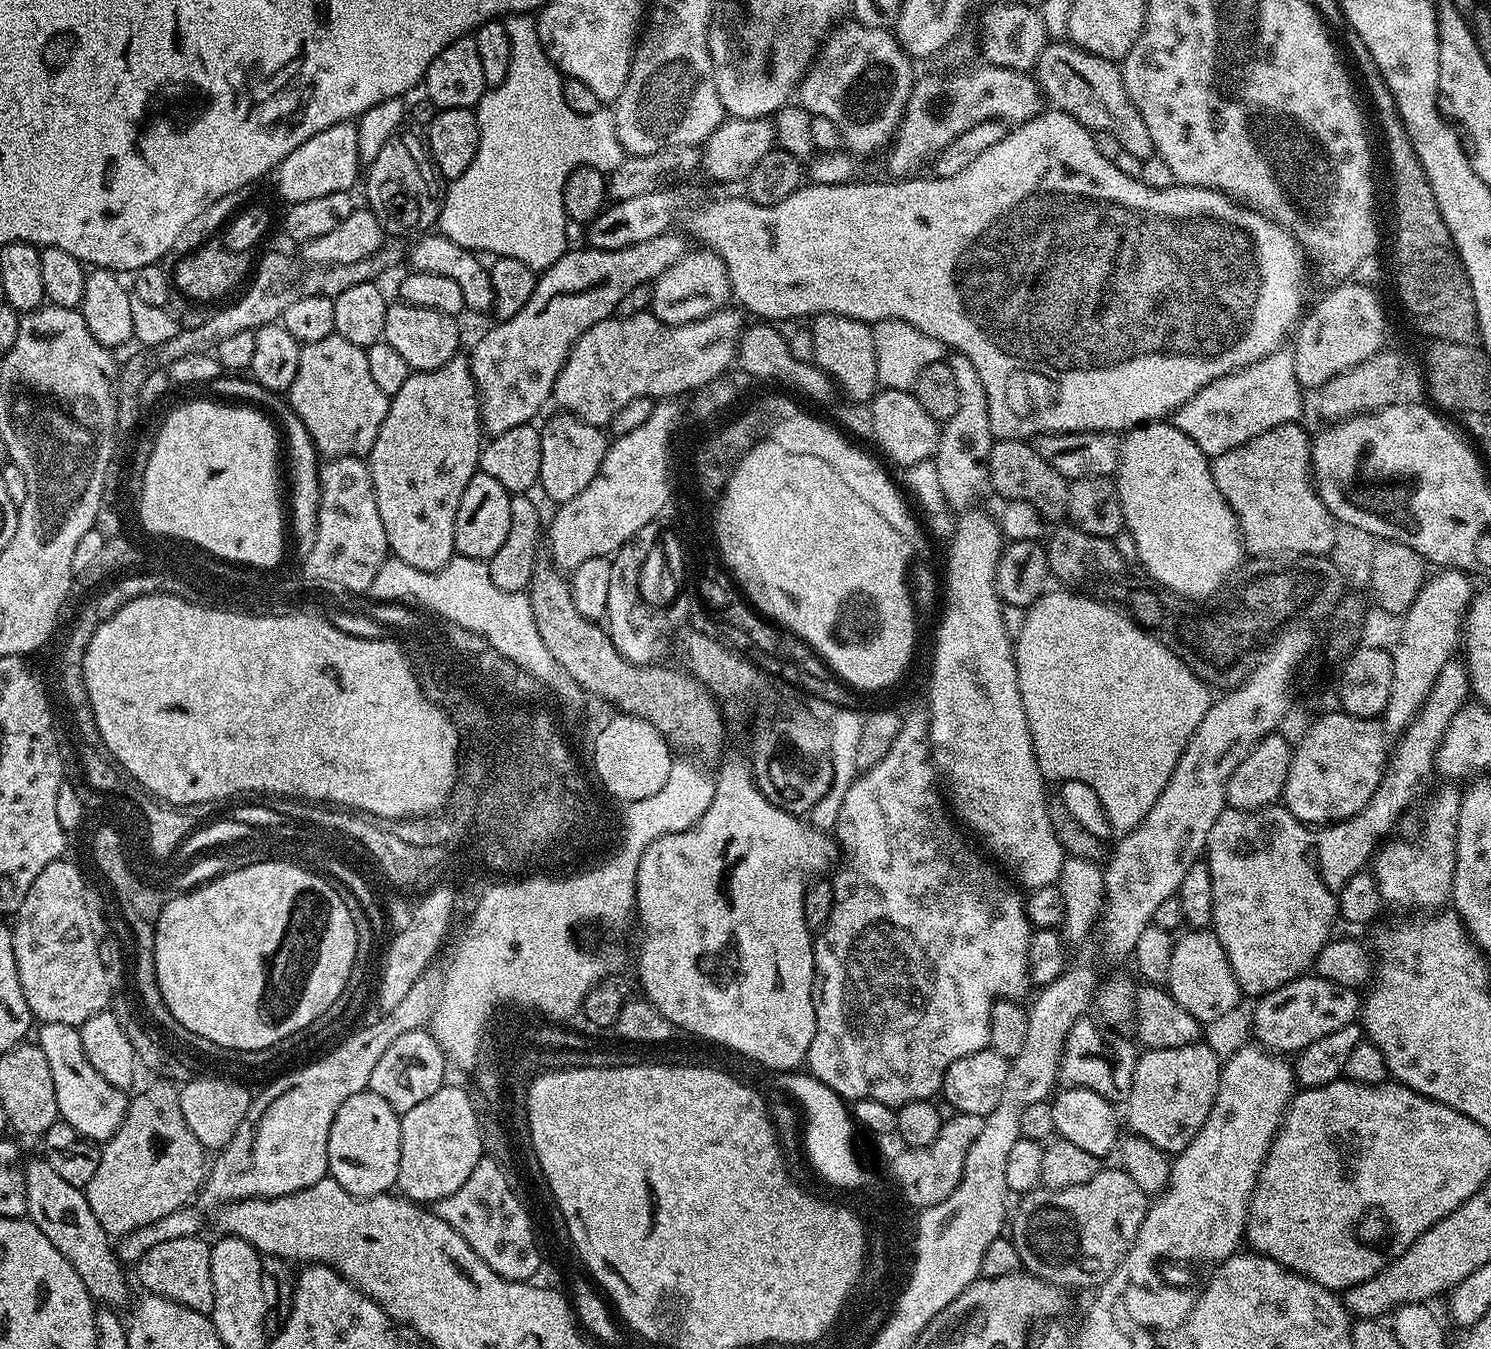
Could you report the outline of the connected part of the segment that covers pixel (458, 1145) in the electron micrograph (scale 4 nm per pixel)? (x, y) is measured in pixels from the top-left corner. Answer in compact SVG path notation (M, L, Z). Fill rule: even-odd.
M445 1086L438 1090L438 1094L430 1094L430 1098L418 1102L418 1106L413 1106L400 1116L400 1157L396 1182L407 1199L421 1206L435 1205L437 1200L454 1194L454 1190L470 1178L474 1166L478 1166L481 1156L485 1155L484 1138L479 1134L478 1119L470 1106L469 1093L468 1088Z

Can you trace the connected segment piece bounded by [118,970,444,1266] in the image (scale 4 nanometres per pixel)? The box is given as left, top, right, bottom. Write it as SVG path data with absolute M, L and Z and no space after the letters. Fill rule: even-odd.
M429 970L410 986L406 998L394 1006L390 1014L381 1015L377 1024L360 1028L353 1036L345 1035L331 1050L319 1058L277 1075L269 1088L264 1088L253 1099L242 1126L232 1141L219 1149L216 1161L211 1161L206 1179L194 1202L180 1208L150 1226L142 1226L137 1232L123 1237L118 1244L118 1255L125 1265L135 1266L153 1246L170 1242L170 1238L186 1238L201 1235L204 1223L209 1223L210 1213L225 1204L238 1200L269 1200L314 1186L325 1179L328 1171L328 1139L334 1114L354 1094L365 1091L370 1074L378 1058L386 1054L390 1042L398 1034L421 1030L431 1021L440 1005L440 993L444 989L444 977L439 971ZM212 1208L212 1209L211 1209ZM208 1211L209 1216L208 1216Z

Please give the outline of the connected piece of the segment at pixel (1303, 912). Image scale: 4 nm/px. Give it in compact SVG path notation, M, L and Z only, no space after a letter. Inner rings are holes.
M1450 659L1446 662L1446 666L1442 666L1442 670L1438 674L1438 679L1434 682L1434 686L1430 686L1430 694L1426 698L1426 702L1418 710L1418 714L1410 722L1410 726L1406 731L1401 732L1395 741L1395 744L1397 743L1396 749L1393 752L1391 749L1390 759L1386 764L1387 771L1385 771L1383 778L1380 780L1379 786L1374 790L1370 802L1366 802L1366 806L1362 806L1362 810L1350 818L1315 828L1303 824L1298 818L1294 818L1294 814L1290 814L1287 808L1283 806L1259 808L1253 812L1225 807L1224 812L1218 814L1214 826L1208 831L1208 846L1206 849L1206 861L1208 863L1210 878L1213 880L1213 910L1210 928L1211 931L1215 932L1218 942L1222 946L1222 950L1226 950L1226 958L1230 962L1230 970L1234 970L1234 978L1238 982L1240 991L1245 997L1252 996L1251 998L1259 998L1268 992L1278 990L1283 984L1288 984L1292 980L1297 980L1299 976L1305 975L1315 965L1318 954L1324 949L1325 944L1328 943L1330 937L1333 935L1332 923L1337 923L1338 920L1340 891L1343 890L1344 884L1350 877L1365 871L1366 865L1373 859L1374 853L1381 847L1385 837L1389 835L1387 832L1391 830L1392 826L1399 820L1400 815L1411 804L1416 791L1427 782L1428 775L1433 775L1436 766L1436 752L1440 748L1442 738L1446 734L1446 730L1450 726L1454 714L1458 714L1458 710L1469 703L1469 700L1468 665L1464 663L1463 659Z

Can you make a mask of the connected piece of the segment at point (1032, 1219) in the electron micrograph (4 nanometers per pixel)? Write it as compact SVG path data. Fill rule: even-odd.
M1101 1167L1100 1172L1090 1178L1090 1182L1071 1184L1065 1188L1041 1186L1019 1197L1020 1205L1016 1208L1016 1214L1013 1213L1010 1218L1010 1239L1018 1250L1018 1258L1027 1275L1036 1276L1047 1284L1056 1284L1065 1290L1095 1289L1124 1261L1124 1255L1132 1249L1132 1243L1140 1233L1140 1227L1148 1213L1150 1196L1149 1193L1138 1190L1134 1178L1130 1178L1123 1167L1115 1167Z

